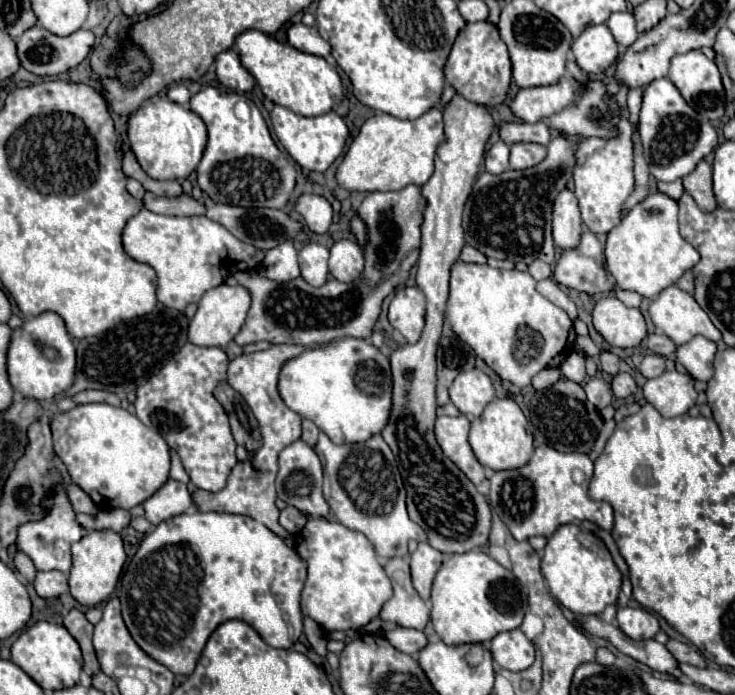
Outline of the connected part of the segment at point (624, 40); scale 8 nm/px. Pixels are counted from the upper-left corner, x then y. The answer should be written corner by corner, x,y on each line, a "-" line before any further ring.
629,12
613,14
607,20
607,26
609,26
615,42
621,44
621,46
631,46
637,40
637,36
639,36
639,32
635,28
635,18

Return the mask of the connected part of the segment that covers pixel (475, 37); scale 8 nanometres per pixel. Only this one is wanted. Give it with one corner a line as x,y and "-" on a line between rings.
469,22
459,32
445,64
445,80
455,86
455,90
467,100
483,104
487,108
505,100
511,84
511,60
495,24

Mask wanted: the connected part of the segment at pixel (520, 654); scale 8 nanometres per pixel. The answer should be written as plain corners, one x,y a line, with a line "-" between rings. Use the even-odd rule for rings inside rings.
517,628
509,632
501,632
491,640
491,654
493,660
511,672
521,672
529,668
535,660
533,642

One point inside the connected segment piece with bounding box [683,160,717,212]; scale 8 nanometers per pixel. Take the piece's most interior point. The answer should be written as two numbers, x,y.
698,183

